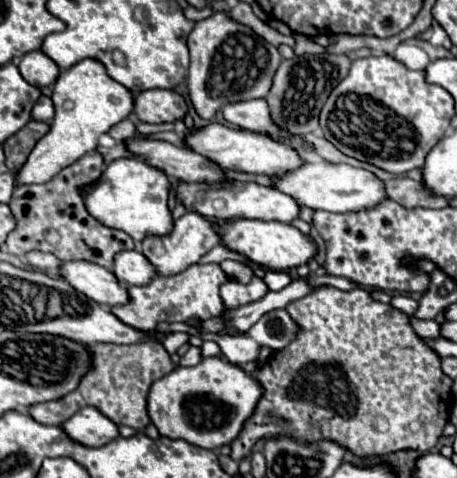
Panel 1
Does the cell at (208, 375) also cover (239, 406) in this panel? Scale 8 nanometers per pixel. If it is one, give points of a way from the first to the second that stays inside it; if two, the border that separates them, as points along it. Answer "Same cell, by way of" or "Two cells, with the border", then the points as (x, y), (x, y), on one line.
Same cell, by way of (217, 388)

